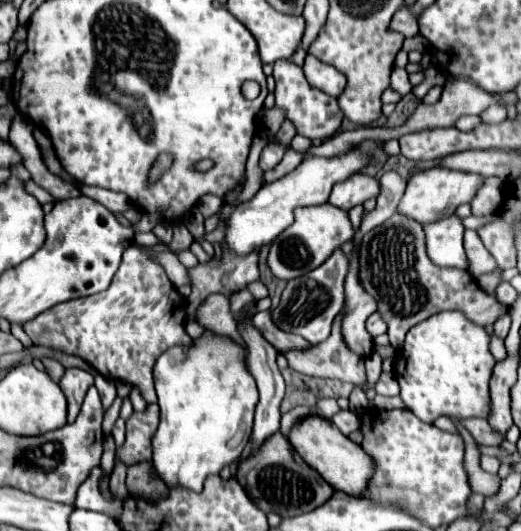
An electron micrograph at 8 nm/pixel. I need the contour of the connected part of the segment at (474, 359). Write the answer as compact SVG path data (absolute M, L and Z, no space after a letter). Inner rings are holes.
M440 312L412 326L396 364L396 378L402 388L400 398L428 424L438 416L456 416L460 420L488 418L488 382L496 364L488 344L490 334L460 312Z

